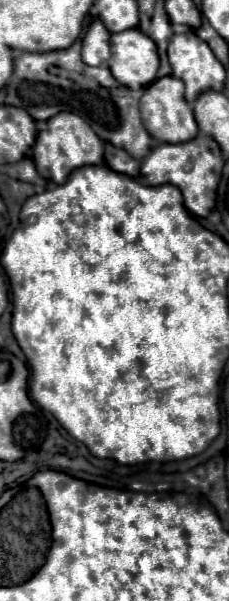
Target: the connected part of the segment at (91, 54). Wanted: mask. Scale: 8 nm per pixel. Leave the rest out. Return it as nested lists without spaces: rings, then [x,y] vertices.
[[[93,21],[89,25],[89,29],[83,37],[83,49],[81,49],[81,57],[83,57],[85,65],[97,67],[111,57],[109,37],[111,37],[111,33],[107,33],[107,29],[101,21]]]

